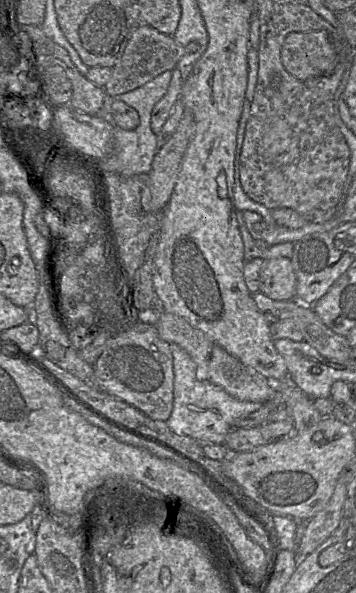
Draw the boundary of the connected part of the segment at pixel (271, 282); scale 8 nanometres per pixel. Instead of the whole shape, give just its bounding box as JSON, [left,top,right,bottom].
[260,258,296,301]

